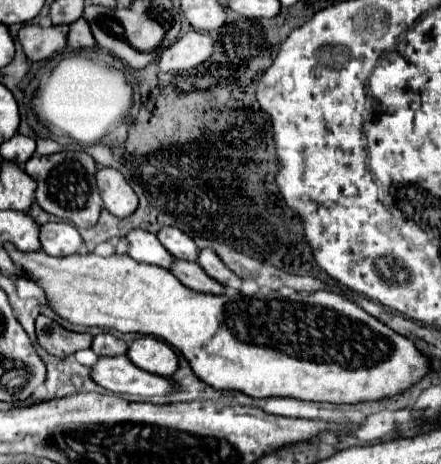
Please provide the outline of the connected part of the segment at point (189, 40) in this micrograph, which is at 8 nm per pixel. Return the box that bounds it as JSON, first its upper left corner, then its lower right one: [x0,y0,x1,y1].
[159,31,213,71]

